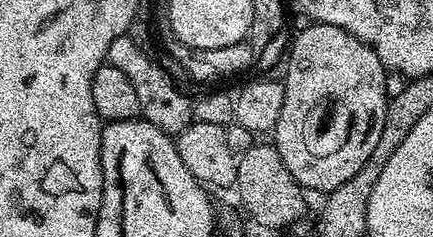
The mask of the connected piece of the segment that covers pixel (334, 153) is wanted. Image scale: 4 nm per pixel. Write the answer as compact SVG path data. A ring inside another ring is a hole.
M316 22L290 39L286 66L287 74L281 79L285 88L285 104L281 104L281 117L273 131L273 144L285 168L289 168L289 176L293 176L304 191L320 190L320 195L326 196L341 188L345 180L353 180L373 153L385 124L389 74L383 69L381 60L377 60L371 46L345 32L345 28L324 22Z

